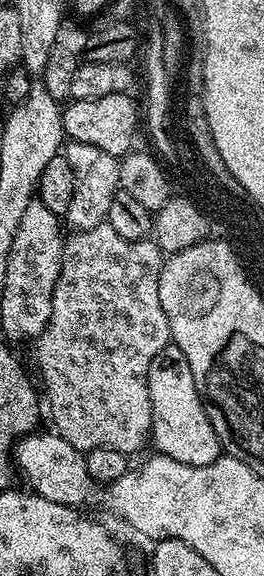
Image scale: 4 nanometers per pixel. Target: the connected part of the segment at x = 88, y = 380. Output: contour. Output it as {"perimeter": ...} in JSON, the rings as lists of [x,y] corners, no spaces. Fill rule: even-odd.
{"perimeter":[[[107,222],[94,228],[82,228],[72,233],[73,237],[65,240],[65,249],[61,259],[61,273],[55,282],[55,294],[51,298],[51,318],[41,335],[35,341],[37,347],[37,368],[41,371],[41,380],[45,383],[45,392],[53,403],[57,413],[53,416],[52,427],[75,450],[81,453],[90,452],[96,448],[114,448],[126,454],[134,454],[140,450],[151,436],[153,427],[153,407],[151,406],[151,394],[149,393],[149,371],[151,362],[171,342],[167,314],[163,310],[162,302],[159,302],[159,274],[163,263],[163,253],[152,239],[128,240],[123,234],[115,234],[115,230]]]}

